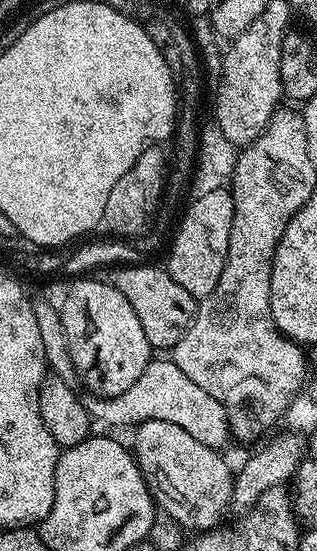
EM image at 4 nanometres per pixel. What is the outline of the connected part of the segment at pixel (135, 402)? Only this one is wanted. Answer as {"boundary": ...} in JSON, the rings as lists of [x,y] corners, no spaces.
{"boundary":[[[152,359],[145,366],[141,378],[125,390],[125,394],[116,396],[93,396],[90,394],[82,397],[85,410],[91,415],[92,421],[103,424],[112,424],[115,428],[127,428],[144,424],[146,420],[160,420],[161,422],[173,422],[181,426],[181,430],[193,434],[197,442],[205,446],[219,450],[229,436],[229,412],[213,394],[205,394],[197,382],[193,382],[186,374],[175,365],[174,359]]]}

